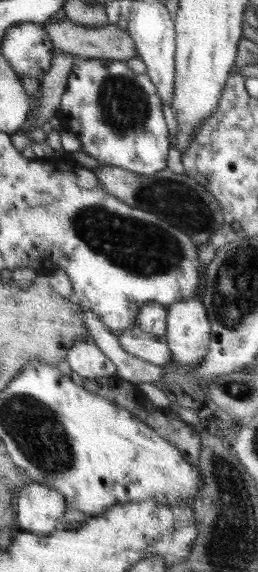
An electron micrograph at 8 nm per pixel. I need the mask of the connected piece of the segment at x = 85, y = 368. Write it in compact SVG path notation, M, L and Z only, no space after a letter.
M90 336L71 347L67 355L67 363L71 370L86 379L107 378L116 374L116 367L107 359L106 354L95 345Z

